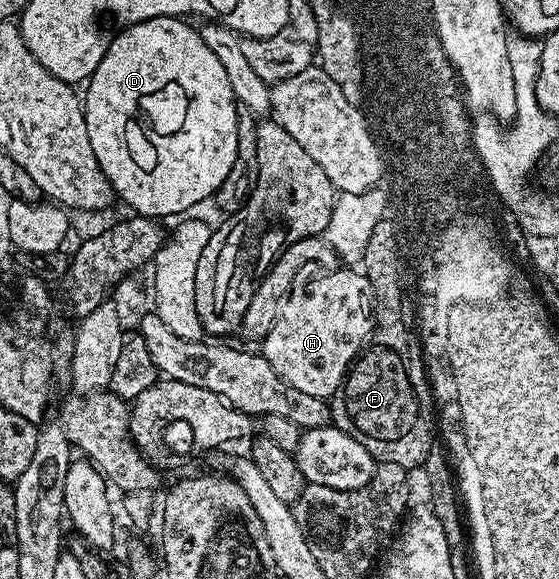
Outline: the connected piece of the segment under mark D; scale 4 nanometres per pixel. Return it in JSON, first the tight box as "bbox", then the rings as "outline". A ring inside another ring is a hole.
{"bbox":[82,17,237,220],"outline":[[[182,17],[177,18],[150,18],[149,20],[145,20],[144,22],[138,22],[137,24],[133,24],[132,26],[126,26],[125,29],[120,30],[118,34],[116,34],[115,39],[109,44],[109,48],[105,52],[105,56],[101,56],[101,64],[97,64],[97,68],[94,72],[91,73],[91,77],[86,79],[85,87],[87,86],[87,98],[82,99],[83,104],[83,119],[85,120],[85,124],[89,128],[89,144],[93,144],[93,156],[97,156],[97,164],[101,164],[101,172],[105,172],[105,176],[109,180],[109,184],[111,185],[112,191],[116,195],[119,194],[124,198],[125,201],[128,202],[129,205],[132,206],[134,213],[136,215],[142,216],[144,218],[153,218],[156,220],[164,220],[163,218],[171,218],[174,214],[179,214],[178,216],[186,215],[188,212],[194,211],[191,210],[194,208],[198,202],[203,202],[210,199],[216,192],[217,188],[221,188],[221,184],[225,180],[225,176],[229,176],[229,168],[233,168],[233,164],[237,160],[237,101],[233,94],[233,89],[229,86],[229,79],[225,74],[225,68],[221,66],[220,60],[214,56],[212,49],[208,47],[207,44],[202,39],[200,31],[196,29],[194,26],[191,27],[189,23],[190,21],[184,20]]]}

